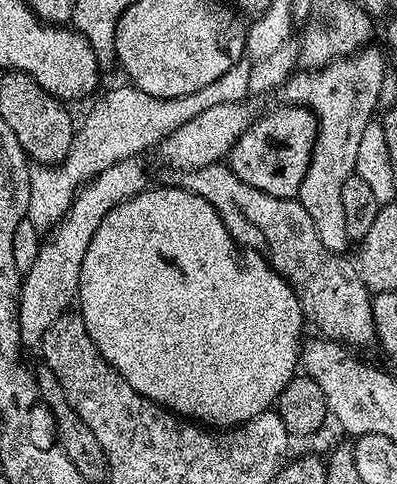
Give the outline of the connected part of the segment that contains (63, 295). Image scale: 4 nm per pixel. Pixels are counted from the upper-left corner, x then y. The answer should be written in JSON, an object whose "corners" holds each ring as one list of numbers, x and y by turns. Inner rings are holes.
{"corners":[[135,158,119,161,103,173,97,173,79,188,71,207,46,233,37,258,33,258,29,270,22,273,19,285,19,329,24,349,38,349,43,343,45,330,49,330,49,326,53,326,53,322,76,303,81,262,89,242,93,242,93,234,97,234,97,226,101,226,101,218,123,200,133,198,148,187,147,172,139,162]]}

